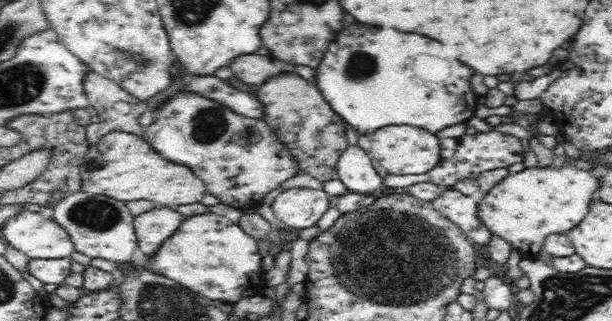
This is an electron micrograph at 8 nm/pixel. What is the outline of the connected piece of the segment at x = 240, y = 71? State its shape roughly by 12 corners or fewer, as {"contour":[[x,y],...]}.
{"contour":[[270,56],[237,58],[229,66],[246,84],[278,74]]}

